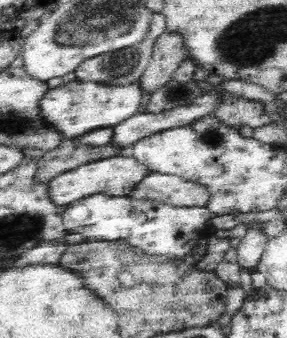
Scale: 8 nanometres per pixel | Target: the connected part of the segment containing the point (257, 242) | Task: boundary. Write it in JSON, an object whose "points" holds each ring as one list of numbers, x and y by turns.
{"points":[[260,221,248,223,247,233,240,238,240,244,236,248,238,265,252,274,257,273,258,262,270,239,261,227,263,223]]}

